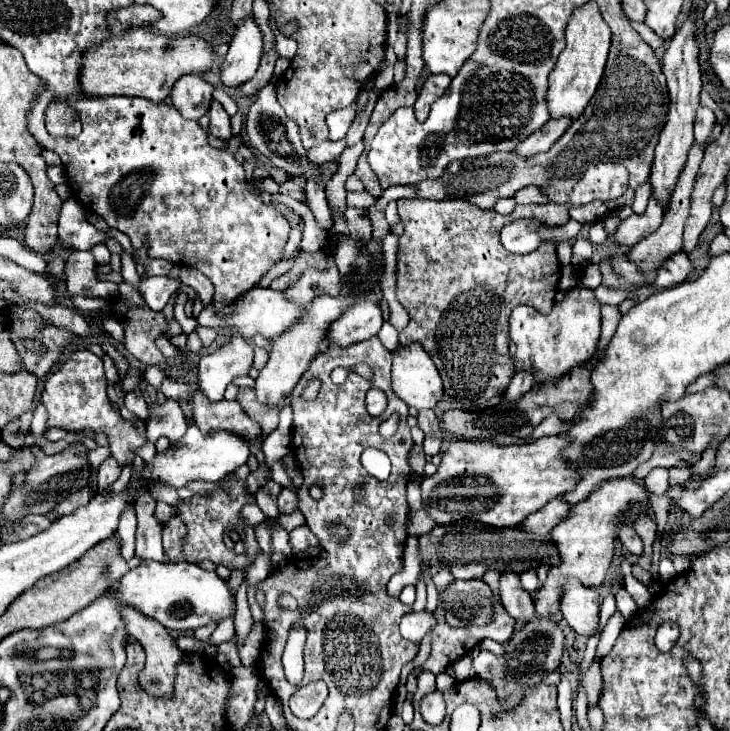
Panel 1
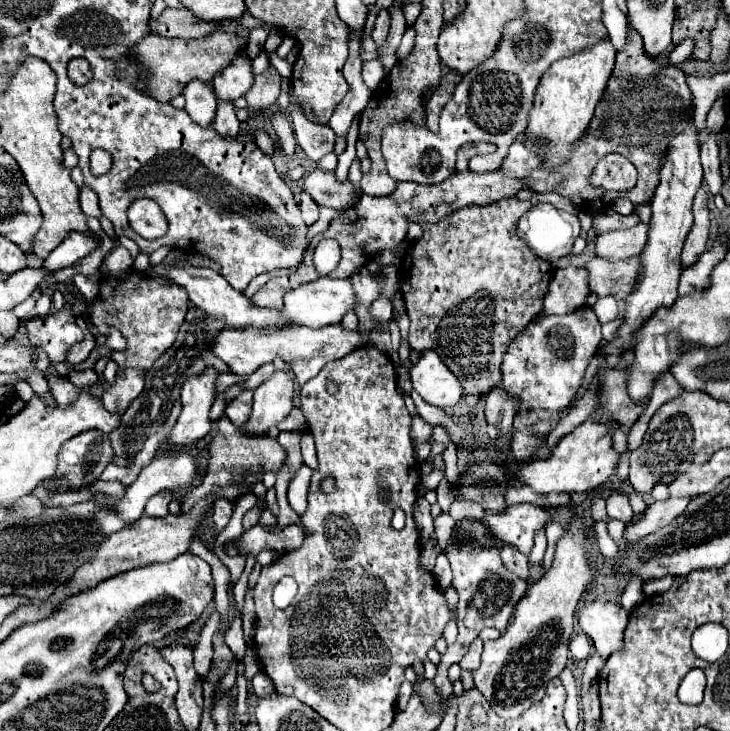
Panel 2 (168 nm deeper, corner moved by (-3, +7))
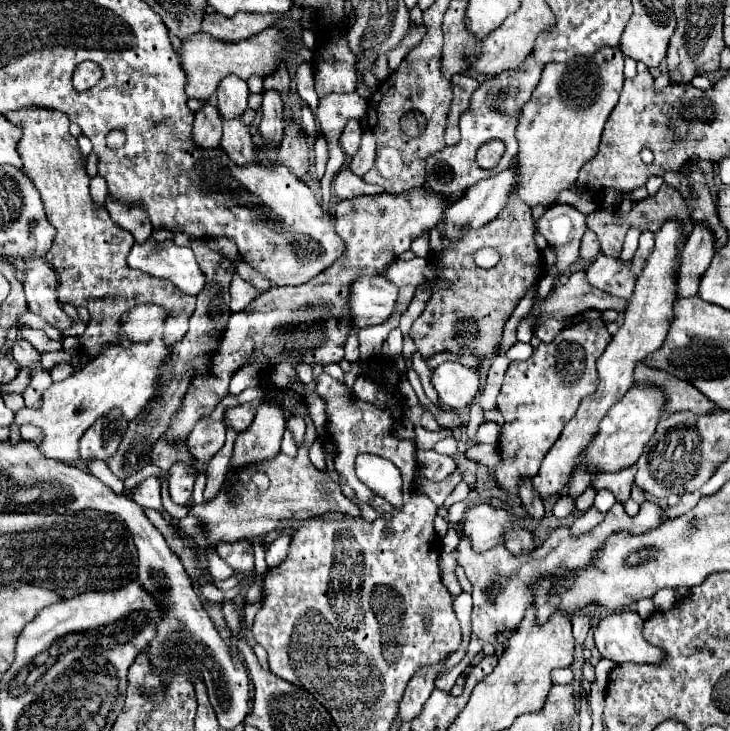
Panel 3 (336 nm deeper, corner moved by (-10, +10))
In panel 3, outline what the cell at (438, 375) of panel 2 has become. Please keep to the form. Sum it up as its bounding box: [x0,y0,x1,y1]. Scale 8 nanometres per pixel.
[432,362,480,410]

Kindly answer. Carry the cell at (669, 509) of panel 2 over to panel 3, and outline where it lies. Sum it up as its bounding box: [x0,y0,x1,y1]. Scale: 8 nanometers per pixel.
[436,502,664,692]

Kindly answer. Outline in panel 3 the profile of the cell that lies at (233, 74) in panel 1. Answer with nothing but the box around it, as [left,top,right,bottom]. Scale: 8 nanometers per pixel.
[216,76,248,120]

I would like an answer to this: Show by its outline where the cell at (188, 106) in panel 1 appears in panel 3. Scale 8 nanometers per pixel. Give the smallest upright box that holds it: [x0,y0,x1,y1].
[192,102,222,148]

